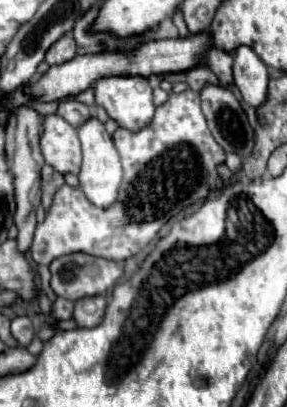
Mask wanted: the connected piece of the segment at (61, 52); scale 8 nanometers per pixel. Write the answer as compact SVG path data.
M72 33L62 35L48 51L46 51L46 63L48 65L58 65L58 63L66 63L76 55L76 43Z

